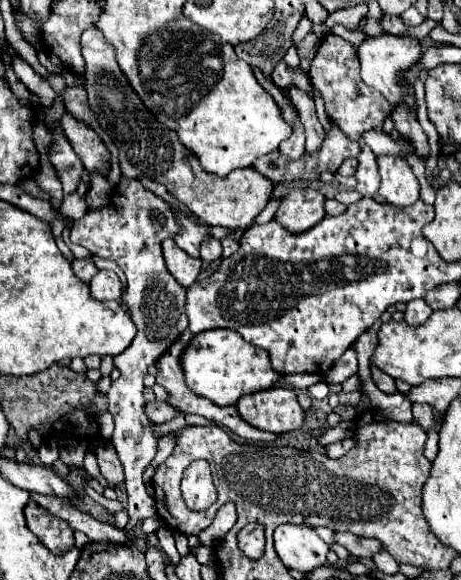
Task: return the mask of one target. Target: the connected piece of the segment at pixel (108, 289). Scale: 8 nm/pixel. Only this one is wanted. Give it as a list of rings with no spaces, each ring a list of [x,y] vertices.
[[[97,271],[89,287],[91,287],[91,295],[97,301],[121,301],[123,285],[113,271]]]

